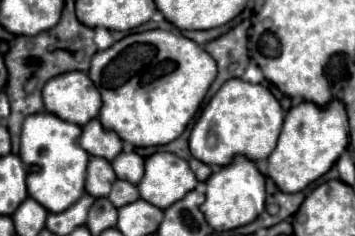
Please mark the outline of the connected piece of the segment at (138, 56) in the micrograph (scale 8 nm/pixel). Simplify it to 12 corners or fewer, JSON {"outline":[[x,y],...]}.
{"outline":[[172,31],[92,57],[98,117],[134,147],[178,139],[216,61]]}

